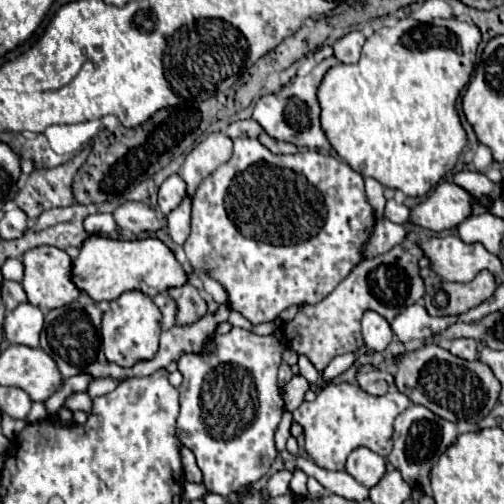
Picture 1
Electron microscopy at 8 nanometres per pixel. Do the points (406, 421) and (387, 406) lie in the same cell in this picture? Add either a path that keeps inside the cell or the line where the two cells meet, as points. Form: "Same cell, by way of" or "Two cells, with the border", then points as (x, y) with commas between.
Two cells, with the border (386, 458), (393, 449), (394, 442), (392, 437), (394, 436), (395, 418), (412, 403)

